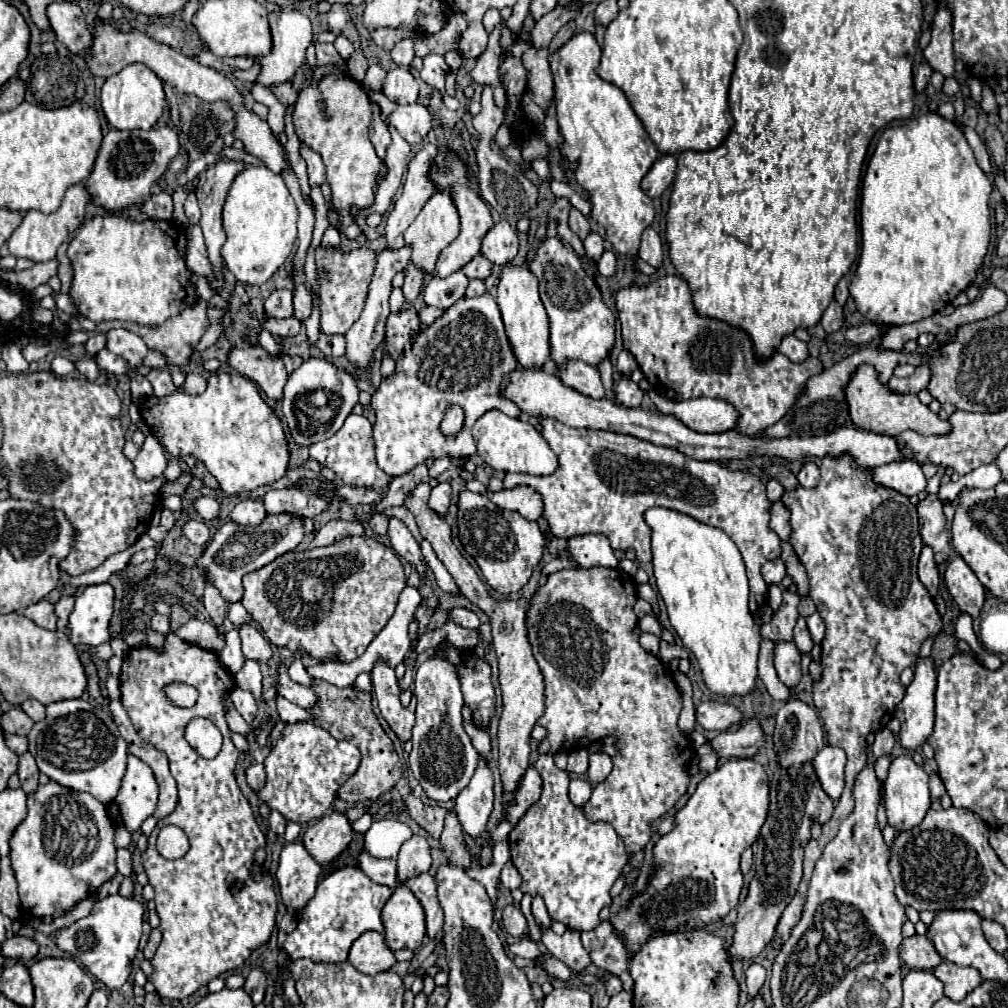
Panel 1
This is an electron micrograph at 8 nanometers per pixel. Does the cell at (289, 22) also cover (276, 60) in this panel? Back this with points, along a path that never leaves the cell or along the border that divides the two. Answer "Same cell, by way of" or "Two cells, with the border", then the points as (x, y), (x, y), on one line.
Same cell, by way of (289, 42)

